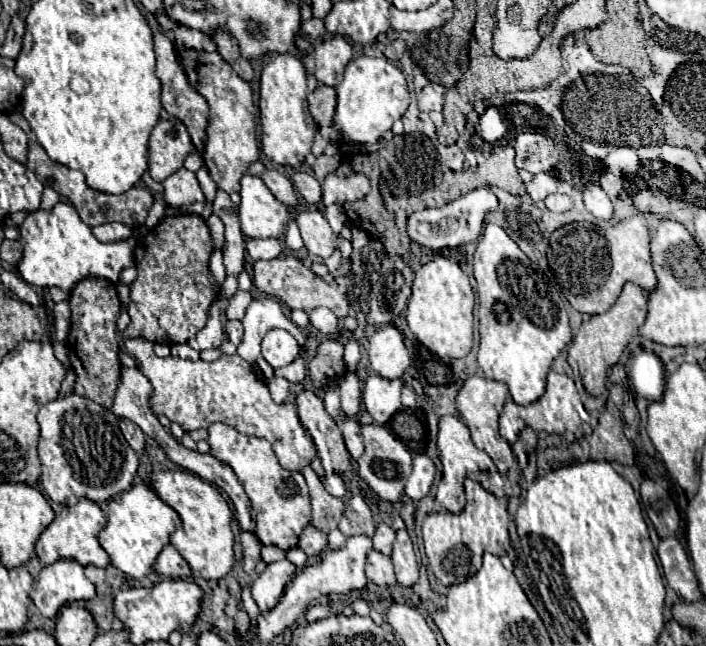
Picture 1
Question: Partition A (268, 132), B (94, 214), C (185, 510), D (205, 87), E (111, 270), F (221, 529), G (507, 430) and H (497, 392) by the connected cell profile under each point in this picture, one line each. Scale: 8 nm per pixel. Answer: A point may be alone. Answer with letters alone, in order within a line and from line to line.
A
B
C F
D
E
G
H

